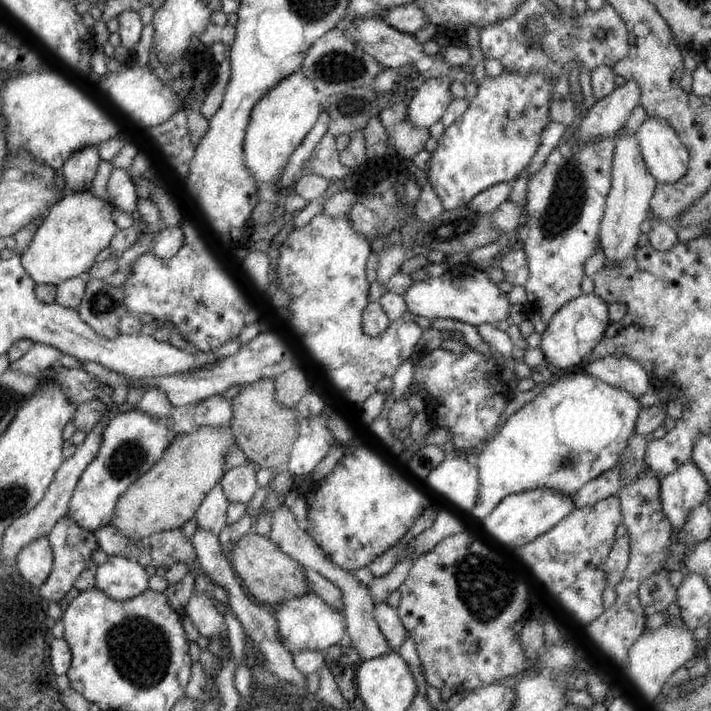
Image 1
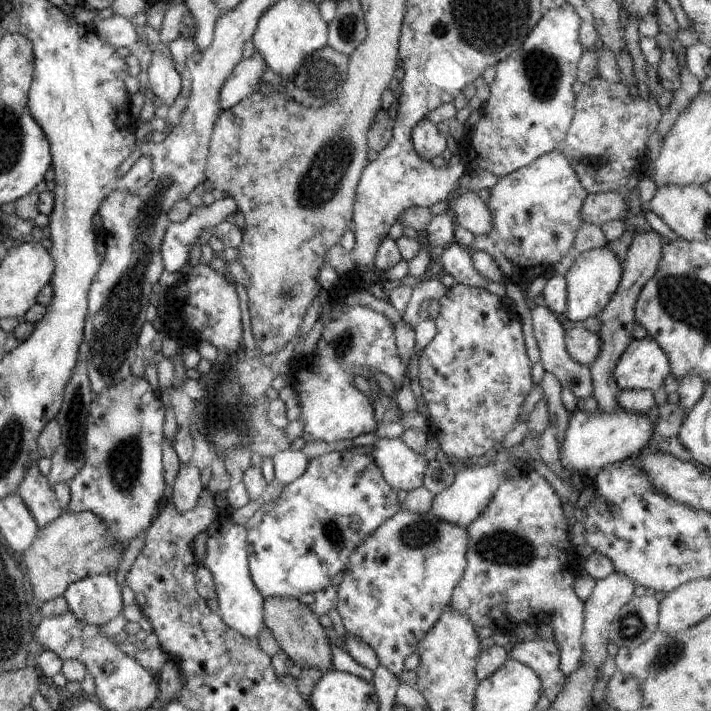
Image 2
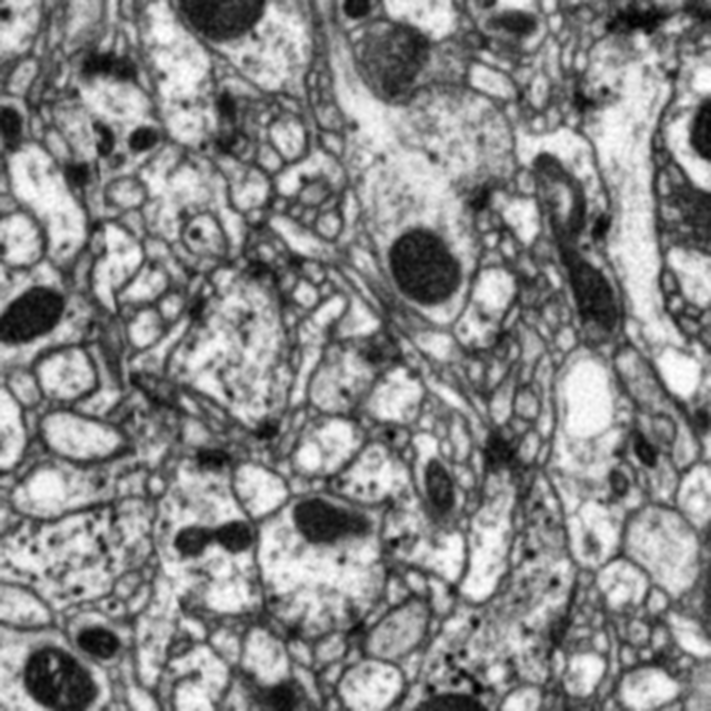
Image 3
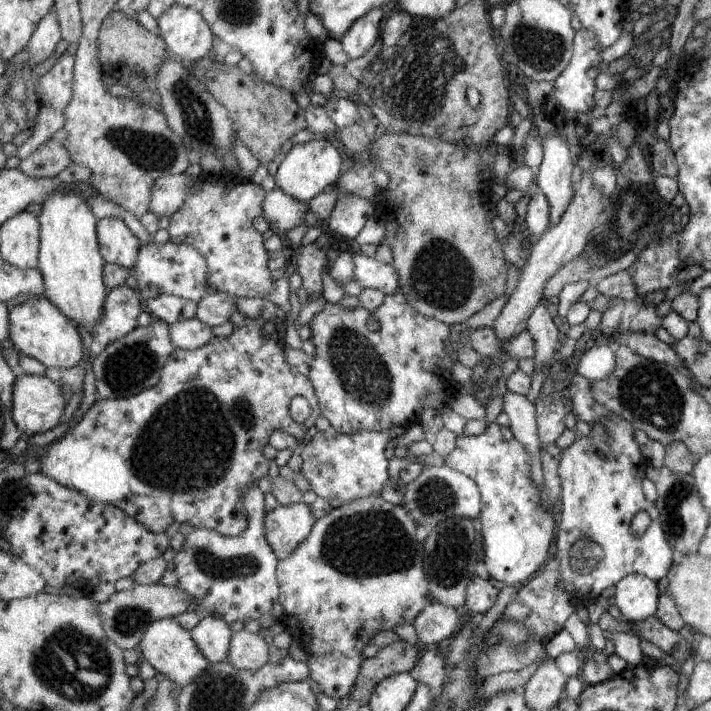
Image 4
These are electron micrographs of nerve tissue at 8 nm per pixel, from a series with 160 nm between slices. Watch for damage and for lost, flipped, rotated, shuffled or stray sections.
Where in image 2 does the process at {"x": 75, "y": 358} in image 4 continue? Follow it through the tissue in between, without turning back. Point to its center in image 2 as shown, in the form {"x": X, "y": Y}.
{"x": 642, "y": 366}

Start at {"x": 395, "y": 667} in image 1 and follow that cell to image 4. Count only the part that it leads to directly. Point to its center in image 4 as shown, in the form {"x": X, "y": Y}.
{"x": 394, "y": 696}

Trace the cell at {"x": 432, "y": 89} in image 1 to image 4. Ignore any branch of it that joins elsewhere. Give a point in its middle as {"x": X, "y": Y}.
{"x": 312, "y": 166}

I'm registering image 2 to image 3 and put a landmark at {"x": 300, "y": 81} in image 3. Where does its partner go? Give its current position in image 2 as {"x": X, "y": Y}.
{"x": 406, "y": 97}

